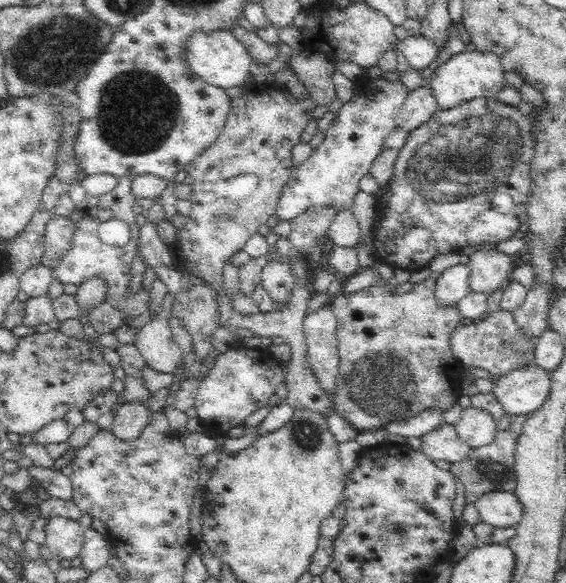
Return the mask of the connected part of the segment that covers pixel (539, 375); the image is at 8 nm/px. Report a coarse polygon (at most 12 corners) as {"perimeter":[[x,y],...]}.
{"perimeter":[[533,364],[494,380],[505,414],[545,403],[549,372]]}

